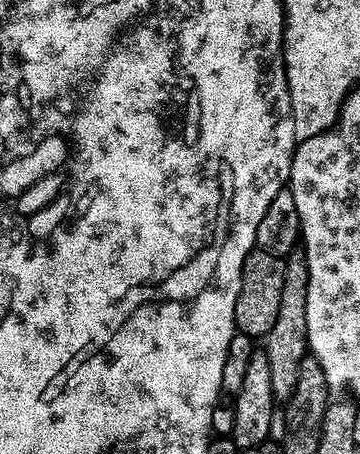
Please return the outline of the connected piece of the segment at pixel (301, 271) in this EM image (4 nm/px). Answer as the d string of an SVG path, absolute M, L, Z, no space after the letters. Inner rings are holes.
M301 249L290 251L284 262L284 284L280 292L280 312L276 312L276 324L264 335L264 353L268 360L268 372L272 376L272 392L279 403L290 401L293 389L296 388L297 376L301 362L308 356L308 316L306 315L306 256Z

